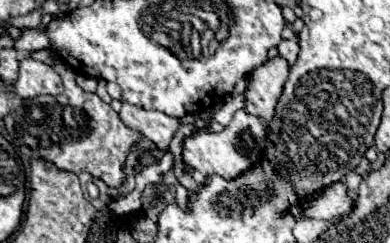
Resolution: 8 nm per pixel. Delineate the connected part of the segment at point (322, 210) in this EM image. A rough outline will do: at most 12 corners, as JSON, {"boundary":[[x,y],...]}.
{"boundary":[[332,185],[292,213],[304,217],[338,219],[352,209],[346,185]]}

